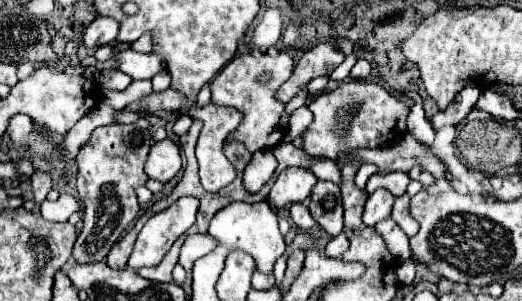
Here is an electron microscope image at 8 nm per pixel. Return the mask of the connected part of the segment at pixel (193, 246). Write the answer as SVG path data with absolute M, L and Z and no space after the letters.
M210 233L206 235L188 235L184 245L182 245L182 251L180 251L180 265L186 269L186 271L192 271L192 265L198 257L204 257L208 255L210 251L214 249L214 237Z

